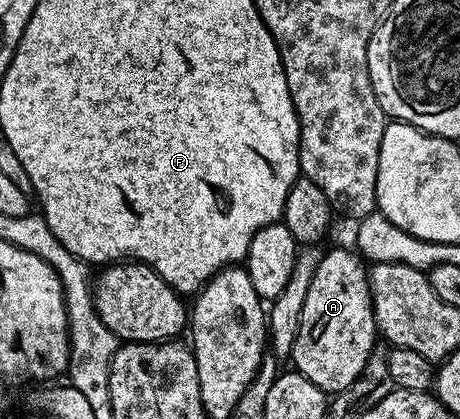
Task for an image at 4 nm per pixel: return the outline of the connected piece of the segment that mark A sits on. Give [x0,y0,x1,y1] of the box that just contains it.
[290,249,373,395]

